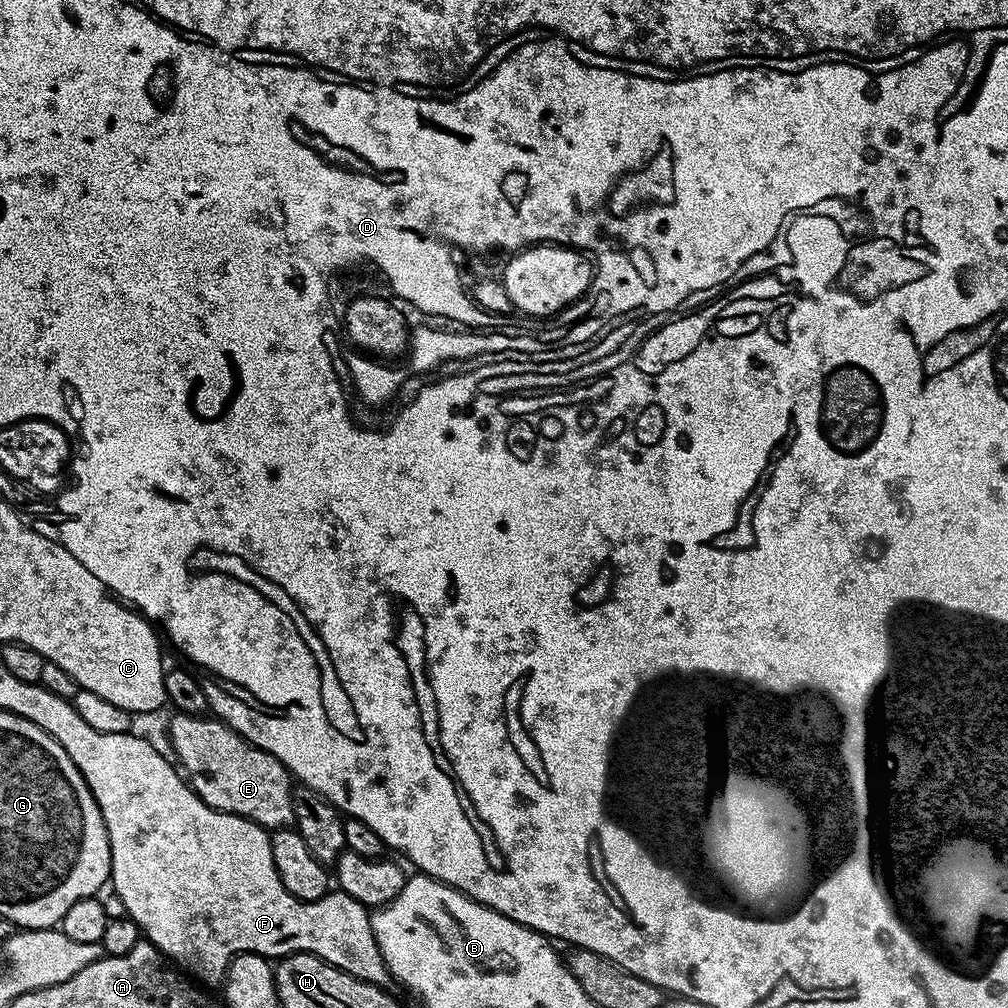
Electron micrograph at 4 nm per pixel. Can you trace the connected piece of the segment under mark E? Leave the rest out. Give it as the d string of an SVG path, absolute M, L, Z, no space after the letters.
M208 714L173 717L168 724L168 740L187 783L202 802L219 812L253 820L265 830L287 828L295 821L294 780L281 760L251 744L245 736L239 736L219 718Z

